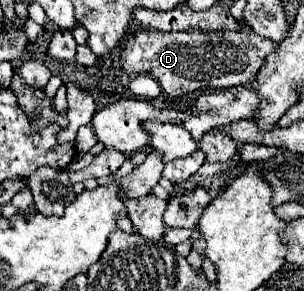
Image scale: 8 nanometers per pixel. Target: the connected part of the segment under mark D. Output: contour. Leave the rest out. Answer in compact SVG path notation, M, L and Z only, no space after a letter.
M241 21L241 31L183 31L183 33L163 33L163 31L139 31L127 39L125 47L119 49L121 65L129 73L149 73L171 97L189 95L201 87L237 87L249 85L257 79L259 69L265 65L269 53L277 49L277 43L259 37L249 25Z

